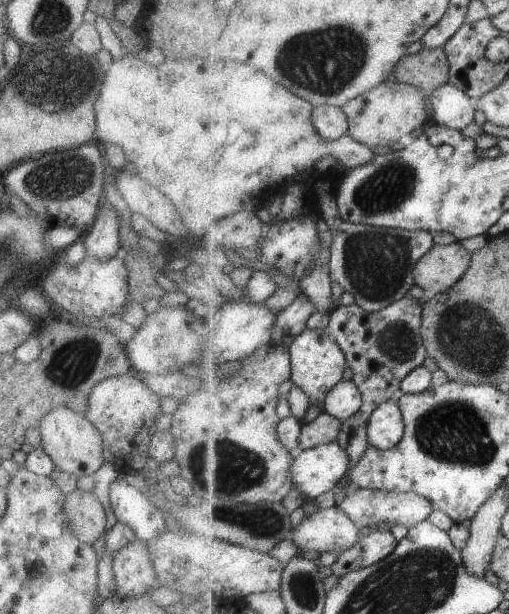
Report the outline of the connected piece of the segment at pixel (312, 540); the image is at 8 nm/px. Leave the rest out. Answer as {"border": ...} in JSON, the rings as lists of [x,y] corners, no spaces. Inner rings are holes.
{"border":[[[335,505],[306,516],[291,538],[300,551],[335,551],[339,556],[362,539],[360,529],[358,522],[354,522],[347,512]]]}

